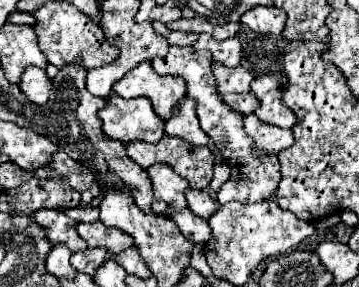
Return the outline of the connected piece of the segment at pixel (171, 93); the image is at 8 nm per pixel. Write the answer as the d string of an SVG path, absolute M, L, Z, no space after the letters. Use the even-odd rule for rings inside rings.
M143 61L123 75L123 79L115 83L113 91L125 99L149 97L155 113L167 121L171 117L173 105L185 97L185 83L181 77L157 75L151 63Z

